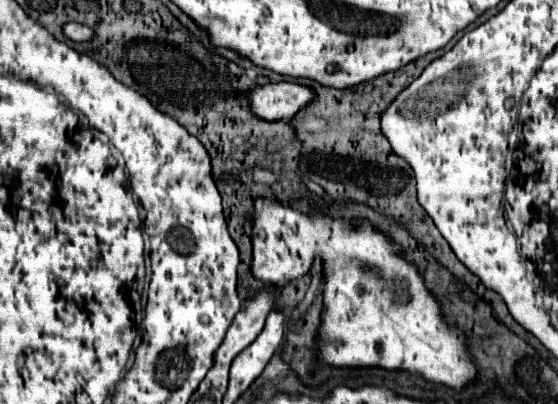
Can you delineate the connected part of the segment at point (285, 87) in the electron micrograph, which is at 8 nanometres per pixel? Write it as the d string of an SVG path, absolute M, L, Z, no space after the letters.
M280 81L254 87L250 107L258 117L266 121L278 121L292 119L300 109L304 109L314 99L316 99L314 89L290 81Z

